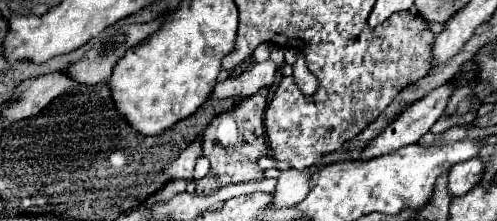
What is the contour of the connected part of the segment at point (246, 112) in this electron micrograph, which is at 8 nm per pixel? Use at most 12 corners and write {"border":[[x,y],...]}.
{"border":[[270,88],[220,114],[200,136],[208,194],[264,178],[264,108]]}

